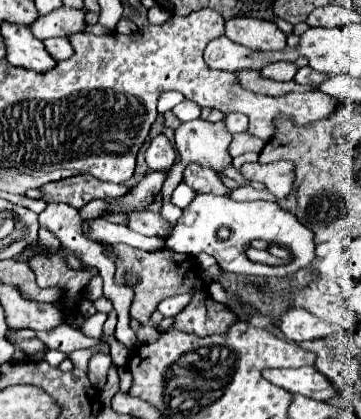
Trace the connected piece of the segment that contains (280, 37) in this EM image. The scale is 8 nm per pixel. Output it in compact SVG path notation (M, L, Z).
M230 18L226 22L226 36L250 50L278 52L286 48L286 34L274 24L256 18Z

